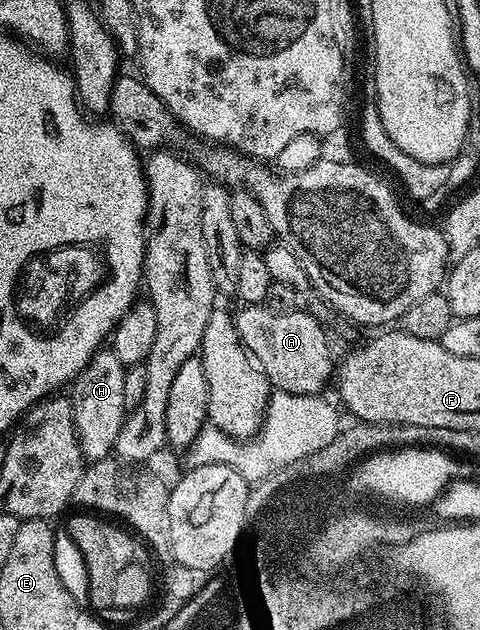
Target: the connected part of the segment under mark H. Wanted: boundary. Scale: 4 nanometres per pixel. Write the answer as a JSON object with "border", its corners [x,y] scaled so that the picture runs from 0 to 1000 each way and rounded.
{"border":[[[238,554],[200,557],[181,584],[154,602],[154,614],[148,654],[173,727],[181,732],[225,727],[240,714],[240,702],[269,651],[260,643],[260,584]]]}

